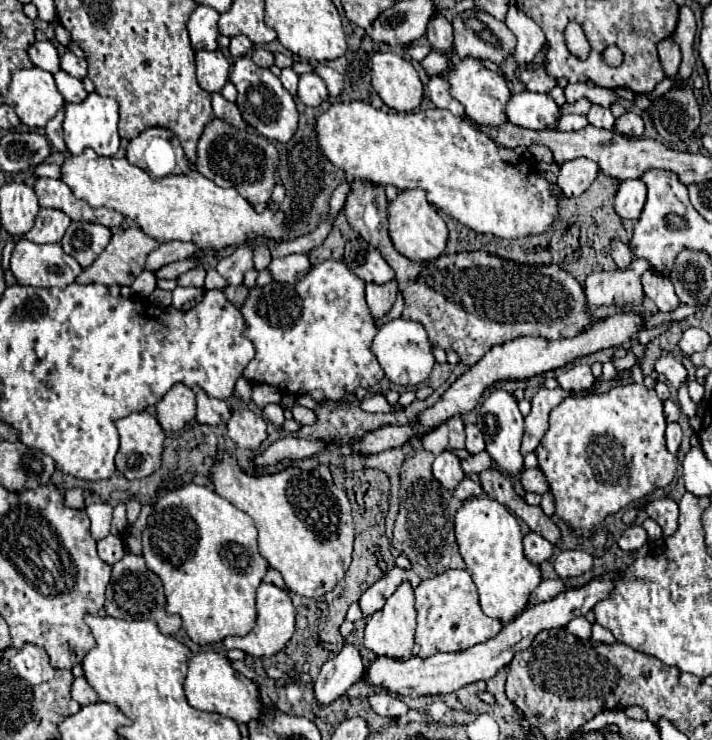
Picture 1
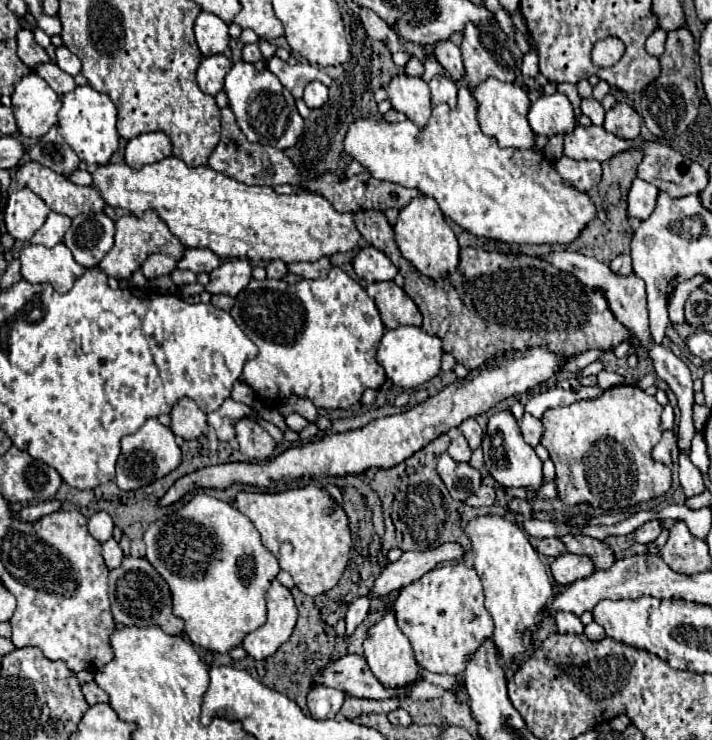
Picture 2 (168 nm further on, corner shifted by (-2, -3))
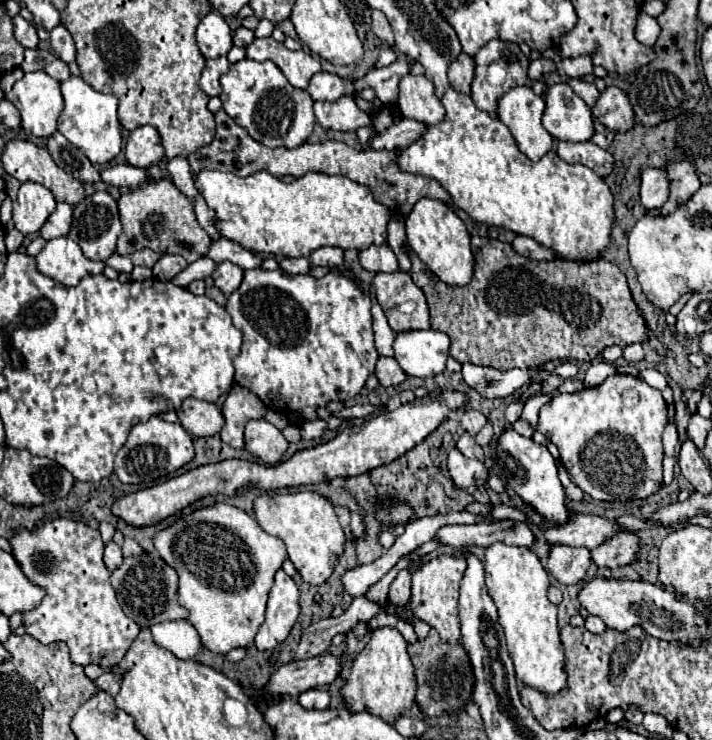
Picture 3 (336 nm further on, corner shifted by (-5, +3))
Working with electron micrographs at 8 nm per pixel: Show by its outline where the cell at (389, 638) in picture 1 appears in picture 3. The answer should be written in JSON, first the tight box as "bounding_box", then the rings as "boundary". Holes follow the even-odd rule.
{"bounding_box":[342,626,414,722],"boundary":[[[382,626],[372,632],[370,642],[352,662],[350,678],[342,688],[342,696],[346,698],[346,704],[352,712],[366,710],[374,716],[384,718],[386,722],[392,722],[400,714],[410,712],[410,708],[414,706],[414,688],[414,666],[404,636],[396,628]]]}

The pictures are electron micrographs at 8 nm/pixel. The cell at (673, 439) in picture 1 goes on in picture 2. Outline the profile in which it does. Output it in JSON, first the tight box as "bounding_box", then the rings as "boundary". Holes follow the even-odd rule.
{"bounding_box":[652,432,675,466],"boundary":[[[663,432],[661,442],[656,444],[652,450],[653,459],[667,466],[672,465],[671,450],[673,450],[673,446],[675,446],[675,434],[673,432]]]}

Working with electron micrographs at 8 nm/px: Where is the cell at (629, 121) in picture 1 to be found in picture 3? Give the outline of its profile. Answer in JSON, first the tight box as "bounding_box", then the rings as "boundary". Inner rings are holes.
{"bounding_box":[592,86,636,132],"boundary":[[[608,86],[600,94],[598,102],[592,108],[592,114],[594,118],[598,118],[600,124],[604,124],[612,132],[628,132],[636,124],[628,96],[614,86]]]}

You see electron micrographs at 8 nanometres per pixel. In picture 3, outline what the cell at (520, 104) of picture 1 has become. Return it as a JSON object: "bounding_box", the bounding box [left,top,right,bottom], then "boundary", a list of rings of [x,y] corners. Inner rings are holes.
{"bounding_box":[542,82,594,142],"boundary":[[[562,82],[554,84],[546,92],[546,110],[542,114],[542,126],[556,138],[556,140],[568,140],[568,142],[586,142],[594,134],[592,126],[592,112],[586,106],[586,102],[580,96],[574,96],[574,90]]]}

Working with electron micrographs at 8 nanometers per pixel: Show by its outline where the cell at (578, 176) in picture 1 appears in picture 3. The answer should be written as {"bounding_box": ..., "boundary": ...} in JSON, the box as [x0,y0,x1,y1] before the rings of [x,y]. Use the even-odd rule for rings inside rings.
{"bounding_box":[556,142,614,178],"boundary":[[[558,142],[556,154],[568,164],[582,164],[594,170],[600,178],[612,172],[614,160],[608,150],[598,148],[592,142]]]}

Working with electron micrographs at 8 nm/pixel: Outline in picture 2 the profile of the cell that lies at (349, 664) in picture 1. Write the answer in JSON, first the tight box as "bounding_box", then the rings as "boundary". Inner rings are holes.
{"bounding_box":[307,686,345,720],"boundary":[[[315,686],[307,694],[307,708],[313,718],[327,720],[339,714],[343,700],[345,700],[345,694],[341,690],[327,688],[327,686]]]}

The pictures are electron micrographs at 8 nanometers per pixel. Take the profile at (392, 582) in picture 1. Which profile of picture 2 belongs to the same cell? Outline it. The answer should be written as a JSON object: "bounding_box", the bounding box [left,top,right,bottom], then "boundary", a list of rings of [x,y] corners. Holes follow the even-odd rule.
{"bounding_box":[371,542,465,596],"boundary":[[[445,542],[437,548],[429,548],[421,552],[415,550],[403,552],[403,556],[397,562],[389,564],[375,580],[371,596],[381,596],[391,590],[399,590],[401,586],[407,586],[407,582],[413,582],[415,578],[421,578],[425,572],[433,570],[437,564],[449,560],[463,560],[463,558],[465,558],[465,550],[457,542]]]}

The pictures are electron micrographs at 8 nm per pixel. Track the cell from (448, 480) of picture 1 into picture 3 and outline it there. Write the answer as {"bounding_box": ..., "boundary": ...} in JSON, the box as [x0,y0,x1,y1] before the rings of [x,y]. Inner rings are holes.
{"bounding_box":[448,448,488,490],"boundary":[[[456,448],[448,452],[448,472],[460,490],[484,486],[488,478],[488,470],[480,460],[470,460]]]}

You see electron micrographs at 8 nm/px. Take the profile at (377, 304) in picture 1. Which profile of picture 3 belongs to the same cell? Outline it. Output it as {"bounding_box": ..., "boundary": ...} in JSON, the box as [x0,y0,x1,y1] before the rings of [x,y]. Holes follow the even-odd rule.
{"bounding_box":[372,272,430,332],"boundary":[[[378,272],[372,280],[378,304],[384,308],[388,324],[396,332],[428,330],[430,316],[424,292],[412,282],[408,272]]]}

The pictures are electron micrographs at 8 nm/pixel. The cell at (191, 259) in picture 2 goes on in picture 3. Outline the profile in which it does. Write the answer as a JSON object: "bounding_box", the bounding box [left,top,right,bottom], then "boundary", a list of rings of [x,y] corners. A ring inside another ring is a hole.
{"bounding_box":[206,238,262,270],"boundary":[[[226,238],[212,240],[210,250],[208,250],[206,256],[212,258],[216,264],[220,264],[220,262],[224,262],[224,260],[230,260],[230,262],[238,264],[240,268],[246,268],[246,270],[248,270],[248,268],[258,268],[258,266],[262,264],[262,260],[260,260],[254,252],[250,252],[250,250],[242,248],[240,244],[230,242],[230,240],[226,240]]]}

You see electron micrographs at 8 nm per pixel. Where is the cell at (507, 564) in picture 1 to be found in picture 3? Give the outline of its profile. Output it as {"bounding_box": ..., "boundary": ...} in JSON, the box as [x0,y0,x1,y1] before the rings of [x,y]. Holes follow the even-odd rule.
{"bounding_box":[484,542,566,694],"boundary":[[[496,542],[484,552],[484,570],[490,598],[498,606],[498,622],[506,632],[506,644],[510,658],[514,660],[516,676],[544,694],[556,694],[566,686],[564,654],[558,636],[556,606],[548,600],[550,578],[540,564],[540,558],[528,546]]]}

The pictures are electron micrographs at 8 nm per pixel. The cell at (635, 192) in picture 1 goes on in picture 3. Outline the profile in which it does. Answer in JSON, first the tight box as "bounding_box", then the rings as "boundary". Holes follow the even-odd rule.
{"bounding_box":[640,168,668,210],"boundary":[[[648,168],[642,172],[640,184],[640,202],[646,210],[660,208],[668,200],[668,180],[664,170]]]}

